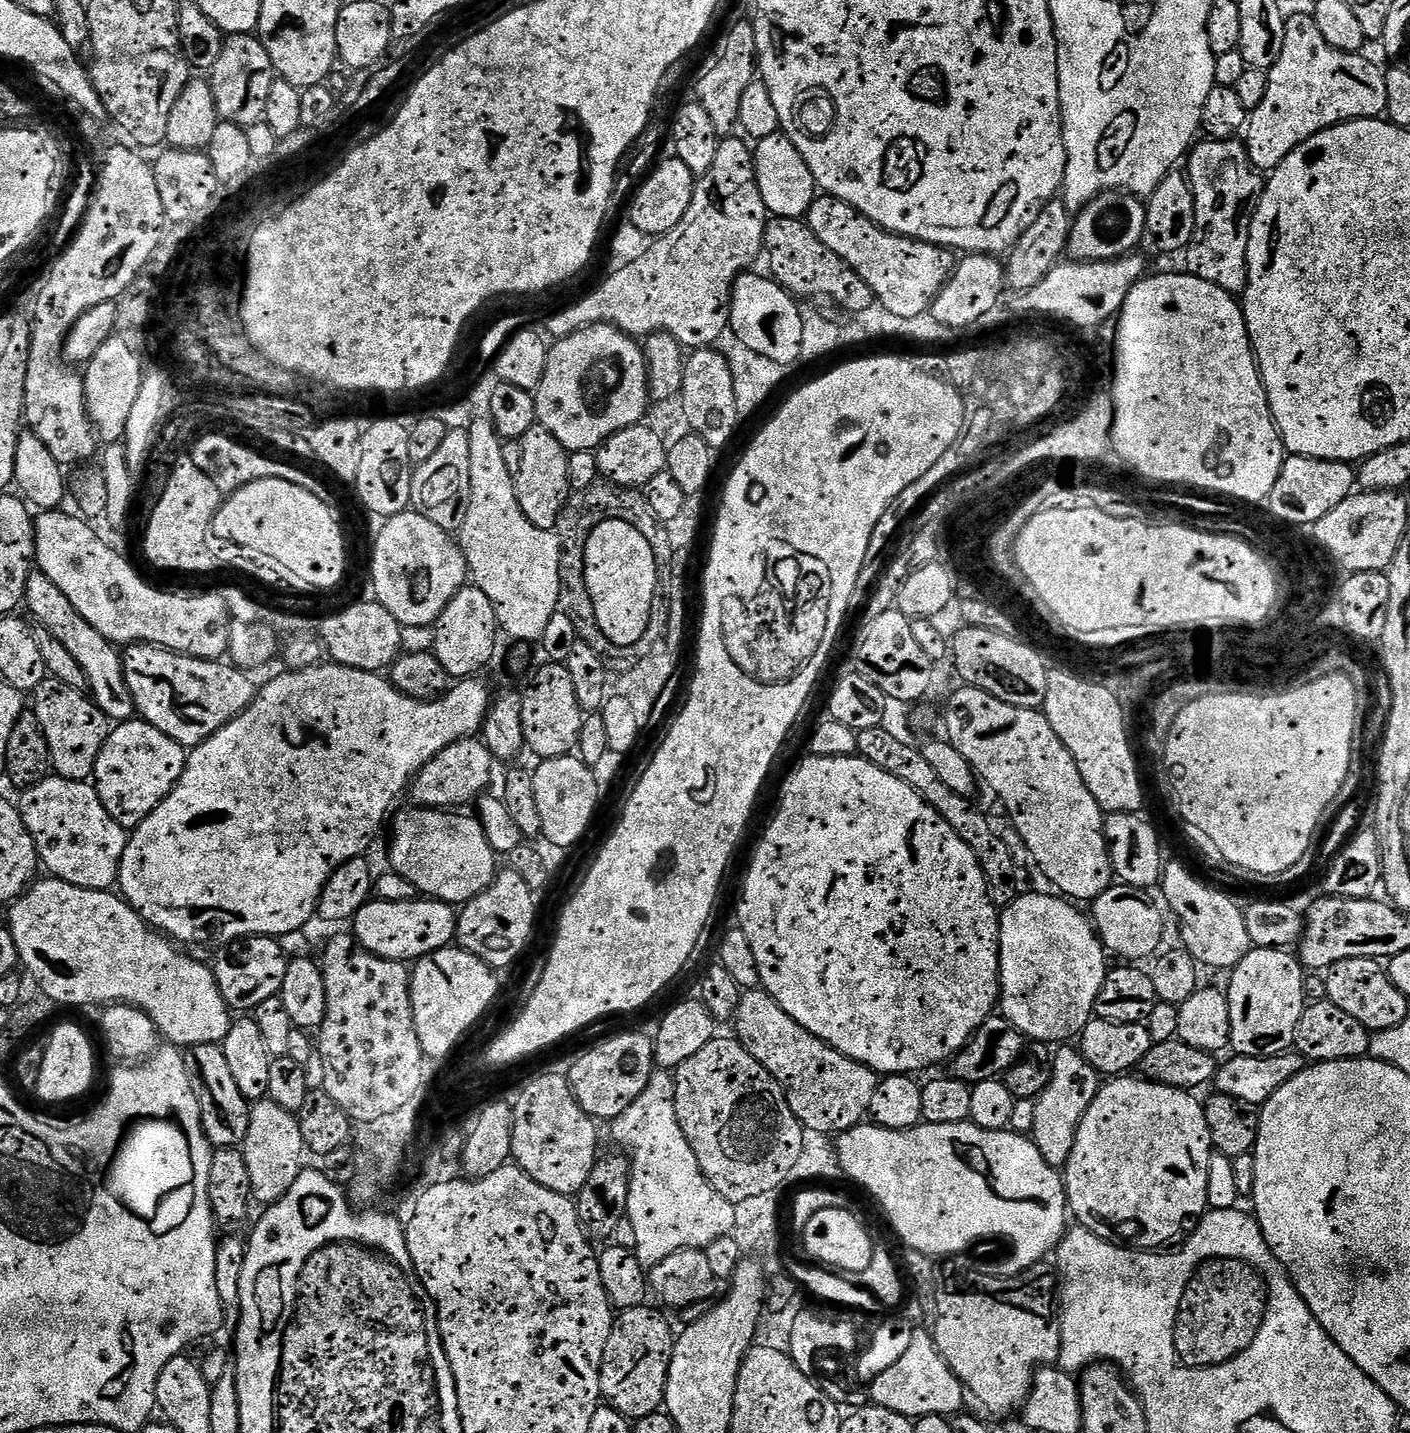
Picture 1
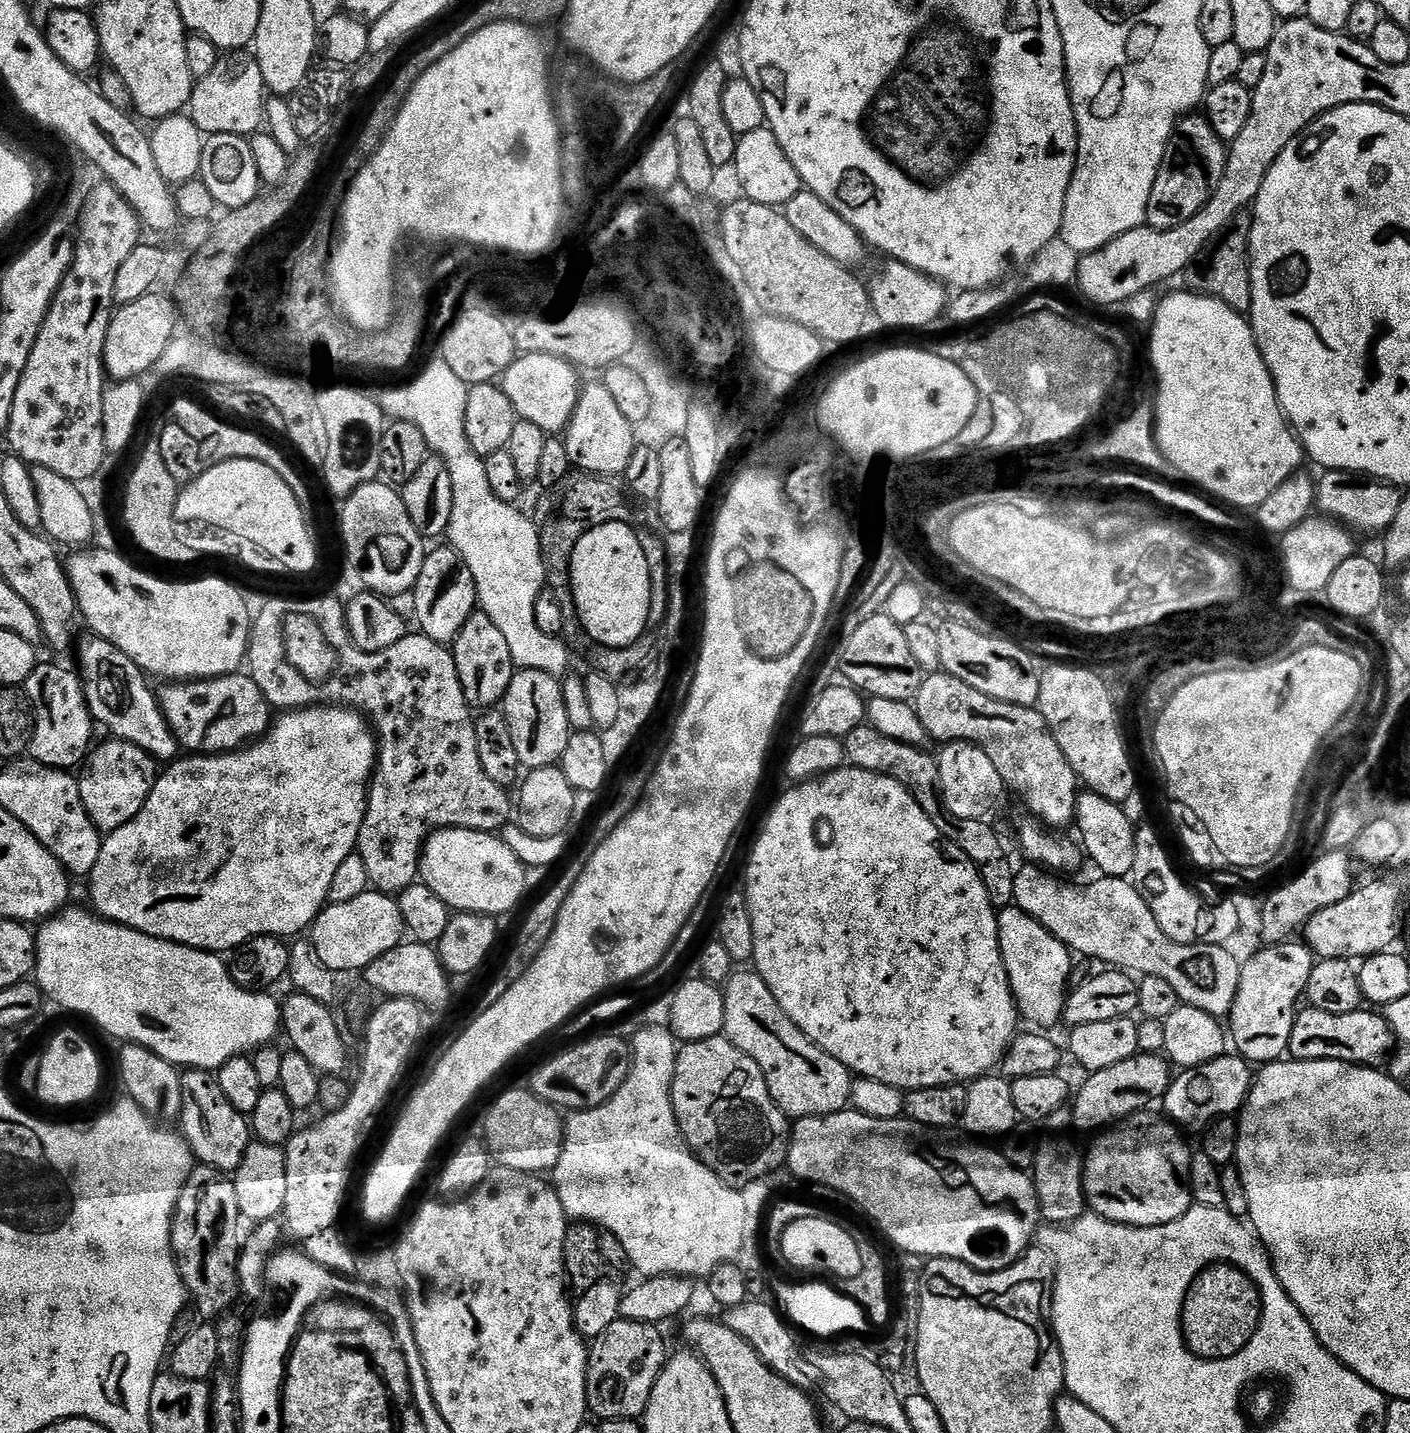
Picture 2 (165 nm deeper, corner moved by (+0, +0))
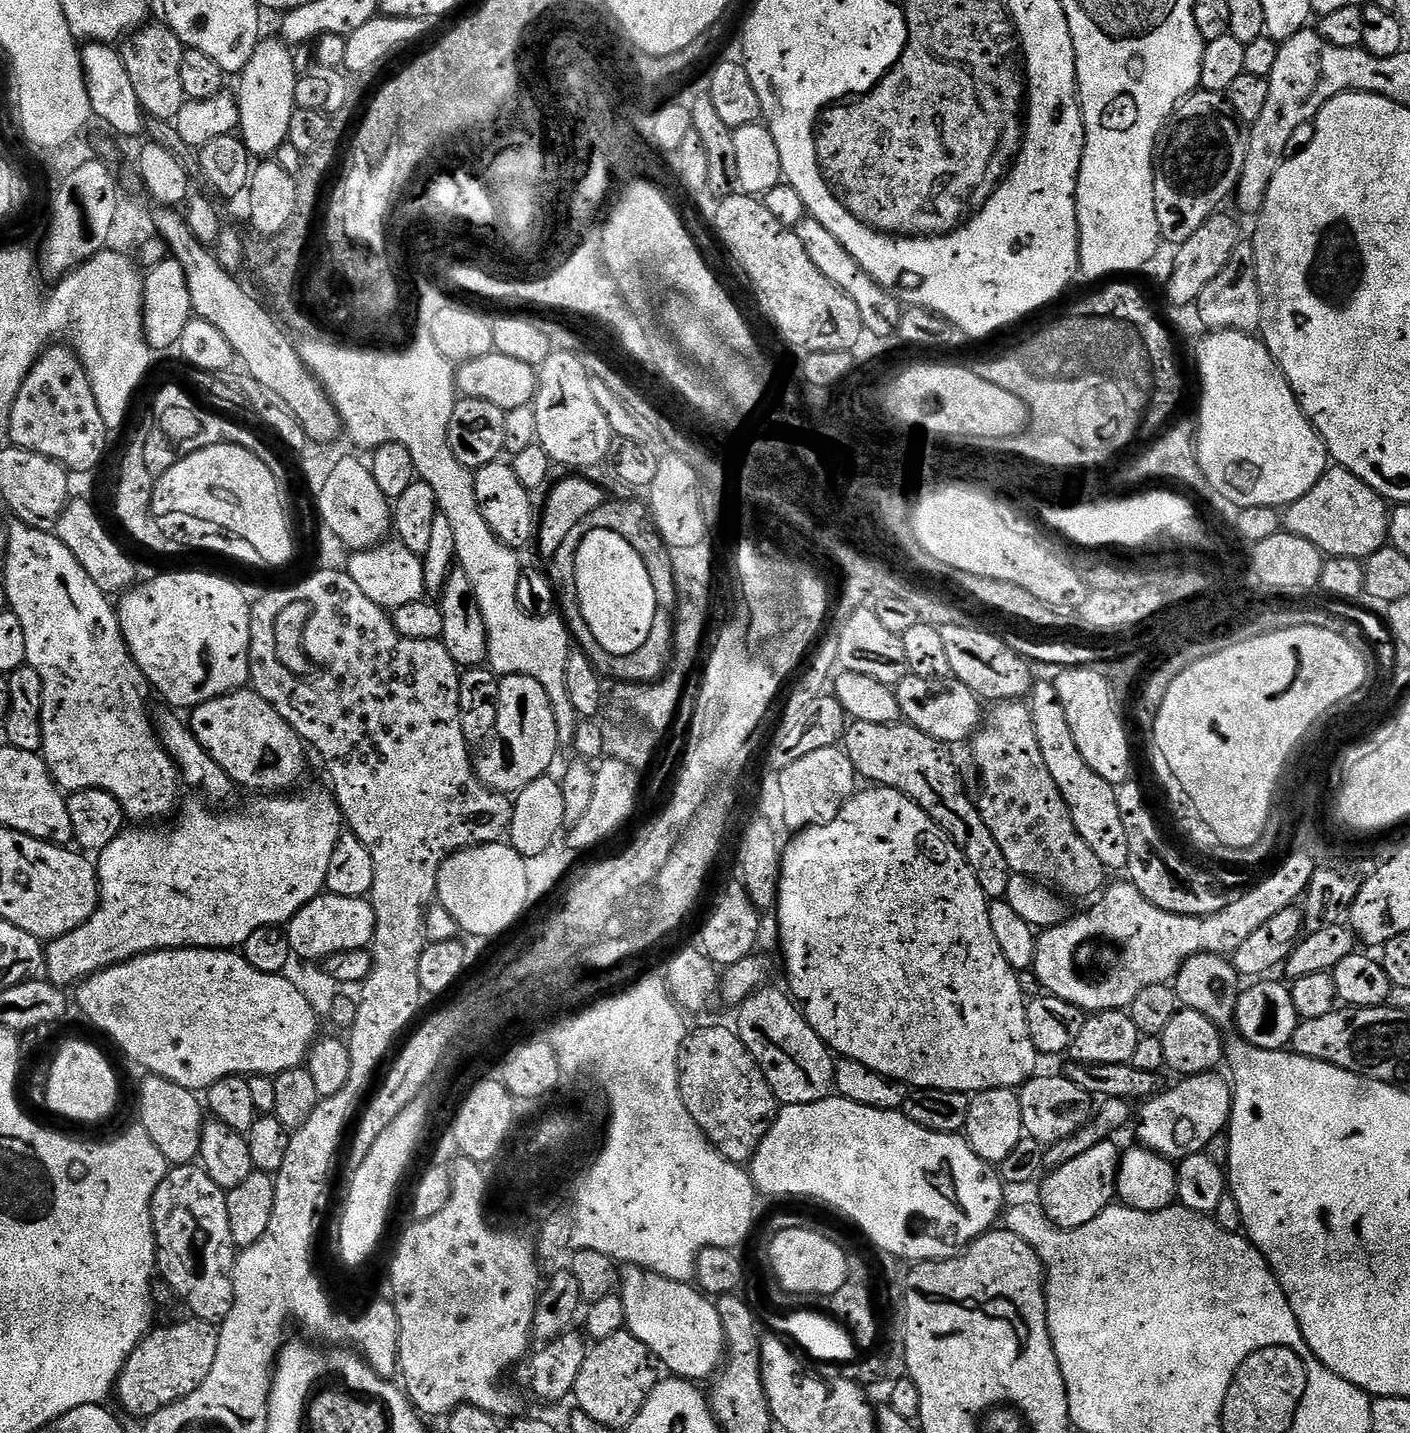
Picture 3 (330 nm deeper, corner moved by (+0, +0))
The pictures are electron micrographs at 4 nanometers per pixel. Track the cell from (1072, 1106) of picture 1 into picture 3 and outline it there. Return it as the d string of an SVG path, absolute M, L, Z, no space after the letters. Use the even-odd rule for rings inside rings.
M1095 1151L1082 1154L1066 1166L1058 1166L1053 1172L1047 1173L1039 1181L1040 1197L1038 1203L1046 1214L1046 1218L1056 1228L1077 1228L1086 1226L1086 1222L1094 1222L1102 1210L1111 1208L1117 1199L1116 1194L1116 1169L1117 1161L1096 1160Z

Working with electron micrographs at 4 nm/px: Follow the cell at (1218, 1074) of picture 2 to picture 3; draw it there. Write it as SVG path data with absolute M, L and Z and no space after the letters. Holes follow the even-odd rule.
M1211 1071L1177 1079L1173 1088L1165 1087L1143 1101L1139 1105L1140 1113L1134 1116L1136 1136L1140 1139L1137 1141L1151 1152L1173 1162L1205 1151L1210 1138L1225 1131L1232 1117L1232 1085L1225 1077L1223 1080L1216 1075L1215 1071Z

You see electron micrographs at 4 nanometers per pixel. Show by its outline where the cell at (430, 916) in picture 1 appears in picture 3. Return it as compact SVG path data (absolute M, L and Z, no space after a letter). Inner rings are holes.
M321 894L294 914L286 931L292 954L303 960L322 962L327 956L337 956L339 952L368 948L374 938L375 925L376 915L367 899Z

